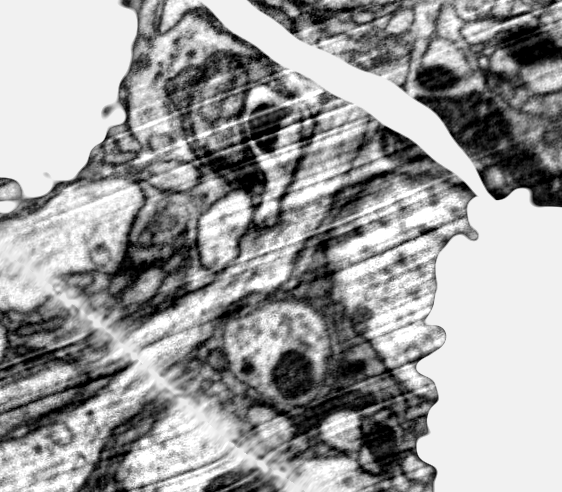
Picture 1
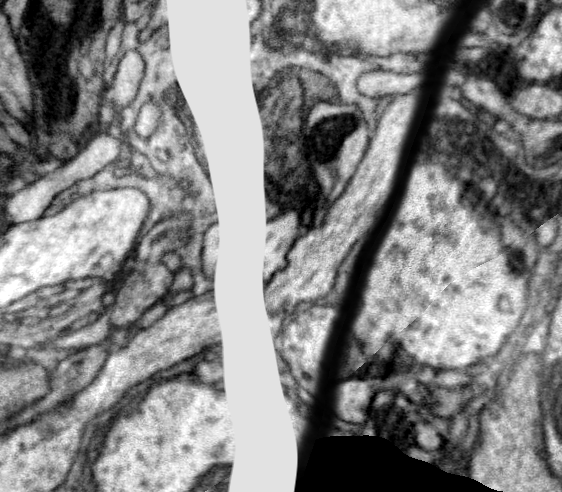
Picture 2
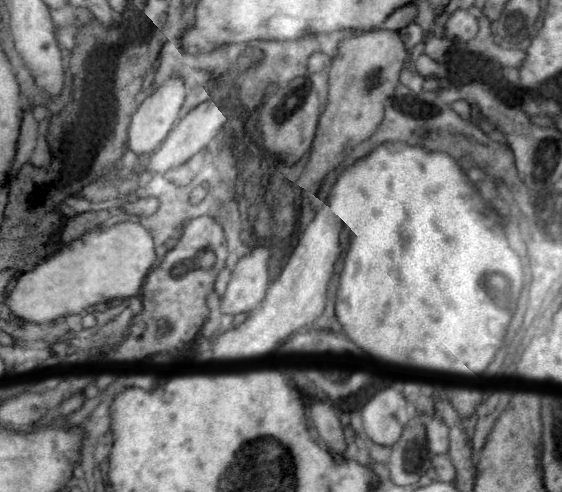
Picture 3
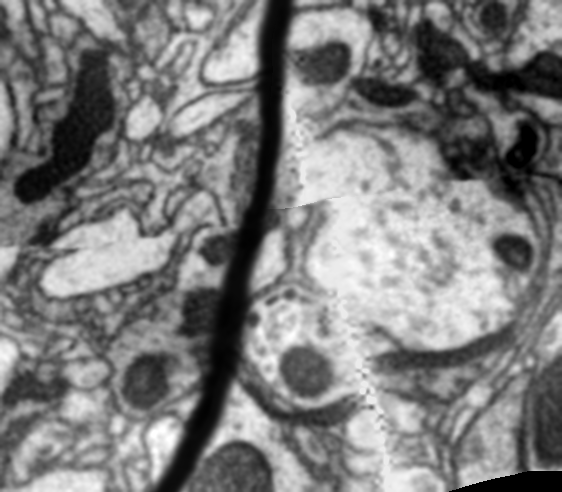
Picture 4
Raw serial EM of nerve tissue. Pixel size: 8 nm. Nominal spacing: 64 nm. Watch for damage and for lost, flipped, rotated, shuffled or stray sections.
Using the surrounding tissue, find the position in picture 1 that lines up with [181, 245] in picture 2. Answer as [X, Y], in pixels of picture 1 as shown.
[174, 236]

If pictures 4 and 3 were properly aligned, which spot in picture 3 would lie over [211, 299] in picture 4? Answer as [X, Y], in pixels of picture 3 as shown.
[167, 317]

